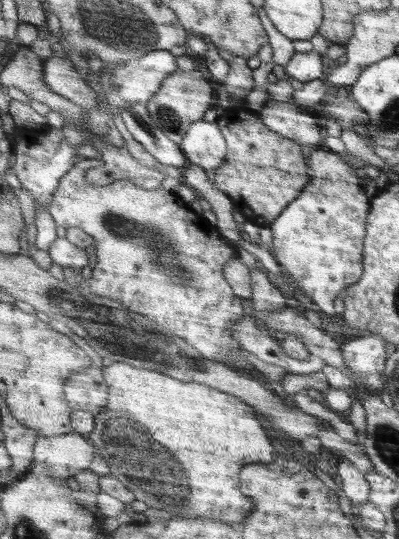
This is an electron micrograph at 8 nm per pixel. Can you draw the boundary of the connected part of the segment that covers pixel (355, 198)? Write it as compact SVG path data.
M324 146L314 147L316 151L310 159L310 170L313 181L308 185L298 201L293 201L282 216L270 227L273 233L271 248L277 261L290 277L294 278L302 290L319 306L324 315L334 317L337 309L336 300L343 298L344 293L356 285L364 276L366 259L365 237L369 235L368 223L373 207L373 193L364 191L360 177L354 172L354 165L346 162L342 155L330 151Z

